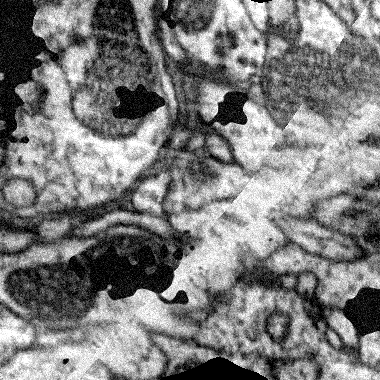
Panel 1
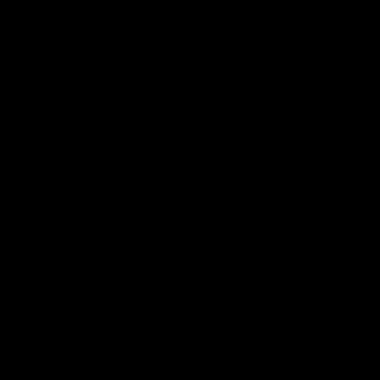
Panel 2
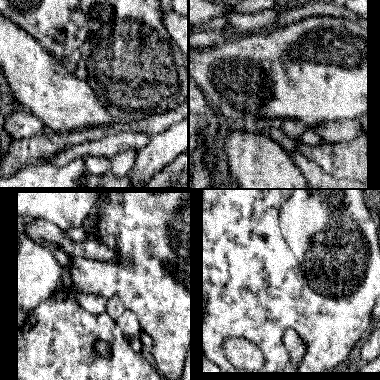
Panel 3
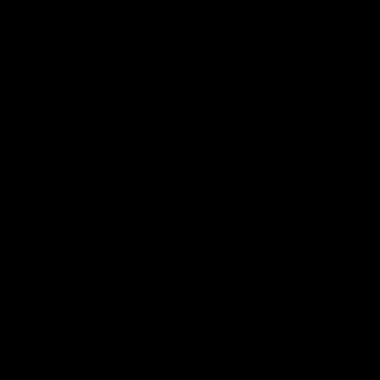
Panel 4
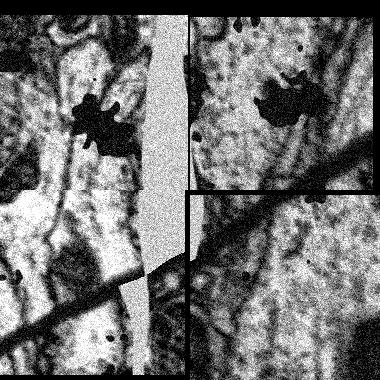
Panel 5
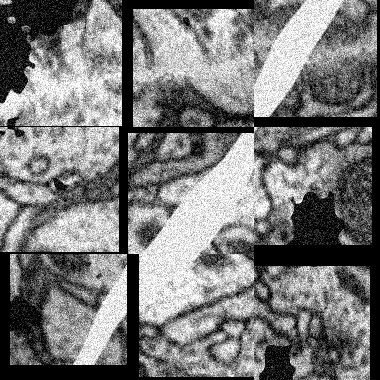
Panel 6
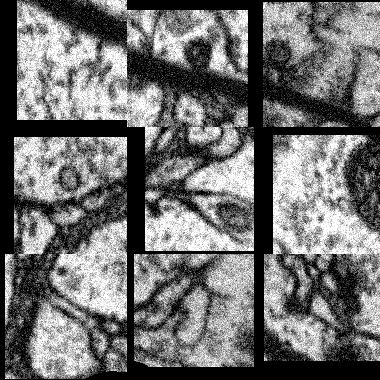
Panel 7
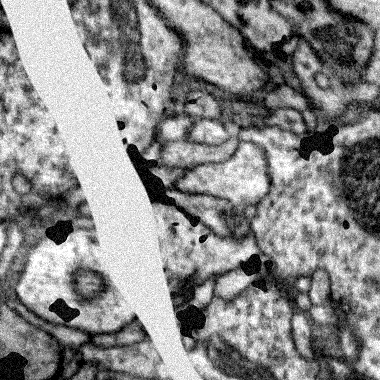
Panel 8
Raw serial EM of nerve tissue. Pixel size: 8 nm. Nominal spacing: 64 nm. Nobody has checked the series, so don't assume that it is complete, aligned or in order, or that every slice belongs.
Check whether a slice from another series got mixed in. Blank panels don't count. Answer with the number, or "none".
5

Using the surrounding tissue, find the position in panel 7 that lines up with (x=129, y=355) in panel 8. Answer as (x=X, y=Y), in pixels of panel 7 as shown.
(x=149, y=336)

